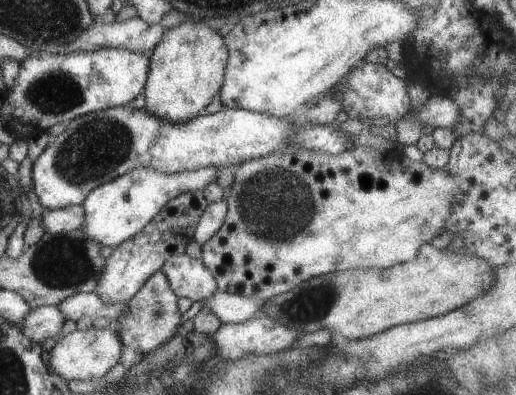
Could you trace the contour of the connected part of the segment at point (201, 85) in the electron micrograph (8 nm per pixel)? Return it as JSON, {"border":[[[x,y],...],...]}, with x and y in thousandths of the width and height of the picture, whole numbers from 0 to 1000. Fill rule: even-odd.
{"border":[[[368,46],[337,68],[322,71],[310,104],[297,119],[287,162],[283,205],[275,228],[279,276],[322,306],[360,306],[378,291],[390,291],[388,278],[428,223],[440,144],[434,94],[421,78],[405,73],[395,53]]]}

